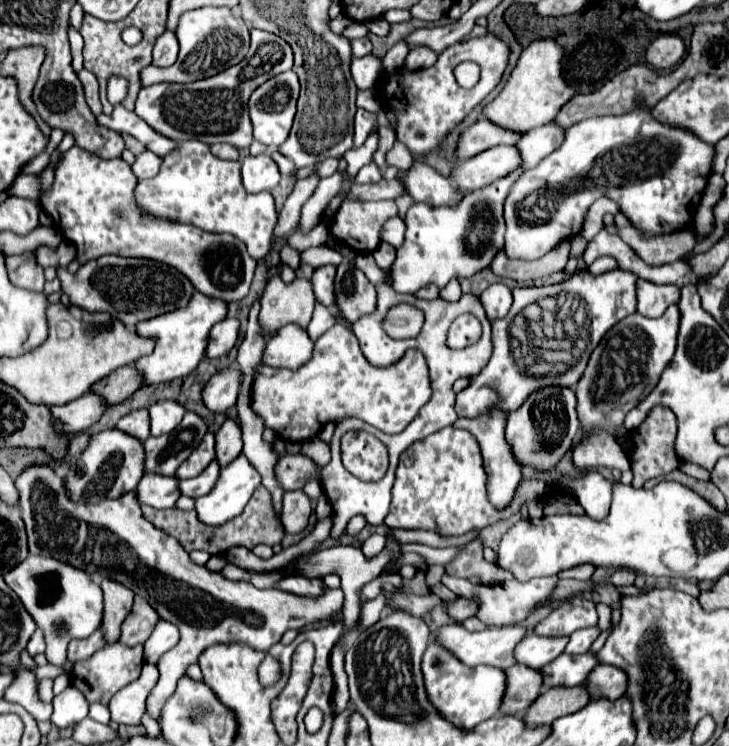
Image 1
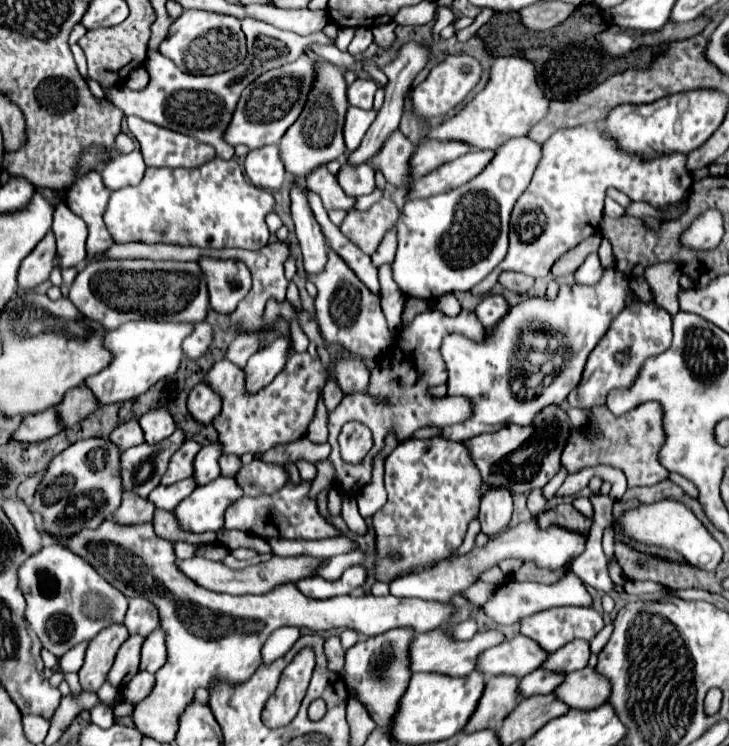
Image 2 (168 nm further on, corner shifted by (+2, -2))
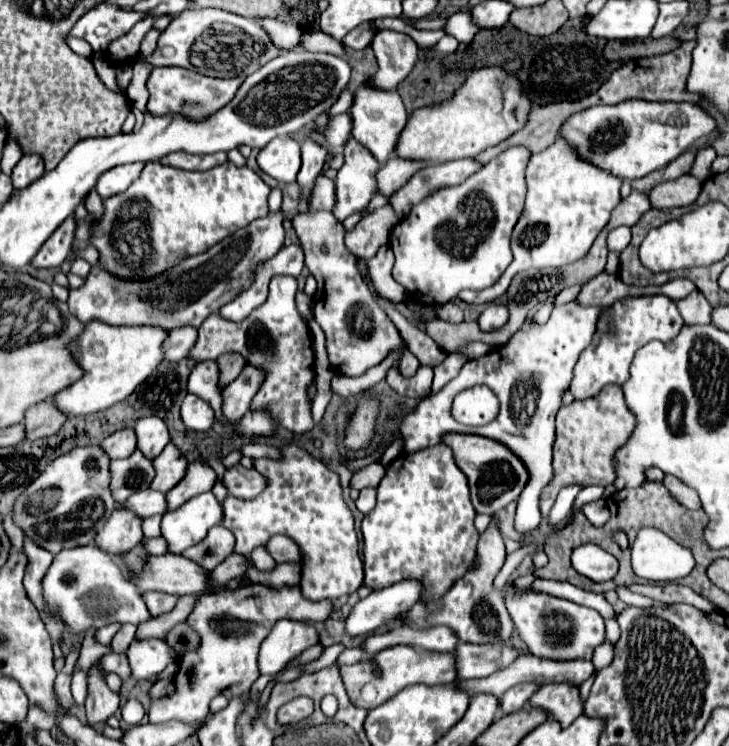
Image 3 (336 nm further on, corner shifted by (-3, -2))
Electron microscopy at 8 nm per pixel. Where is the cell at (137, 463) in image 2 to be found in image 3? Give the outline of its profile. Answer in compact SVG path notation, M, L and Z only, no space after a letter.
M136 450L130 458L124 460L112 460L110 462L110 490L114 502L124 502L132 492L146 490L152 482L154 468L152 460L142 456L140 450Z

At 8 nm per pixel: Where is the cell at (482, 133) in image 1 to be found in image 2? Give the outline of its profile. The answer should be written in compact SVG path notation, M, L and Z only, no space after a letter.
M429 140L417 146L415 156L411 158L413 178L421 178L433 170L437 170L441 164L451 162L459 156L465 156L467 152L475 150L473 146L461 142L461 140Z

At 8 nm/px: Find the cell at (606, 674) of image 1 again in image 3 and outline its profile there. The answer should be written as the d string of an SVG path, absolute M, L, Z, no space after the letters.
M546 684L536 690L536 696L528 700L530 708L544 710L562 728L572 724L582 714L580 692L572 684Z

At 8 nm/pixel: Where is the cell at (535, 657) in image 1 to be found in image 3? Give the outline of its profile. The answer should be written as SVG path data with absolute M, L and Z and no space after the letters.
M458 642L454 648L454 662L458 680L470 680L476 676L490 676L492 672L516 660L518 650L508 644L466 644Z

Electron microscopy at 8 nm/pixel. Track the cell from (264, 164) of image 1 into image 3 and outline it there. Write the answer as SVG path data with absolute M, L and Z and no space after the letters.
M276 138L258 154L260 168L282 184L296 182L300 170L300 144L292 138Z

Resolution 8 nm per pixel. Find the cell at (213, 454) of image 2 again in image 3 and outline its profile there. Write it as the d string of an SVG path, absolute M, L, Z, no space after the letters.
M208 464L188 466L186 476L166 494L166 512L172 512L190 498L212 490L214 482L216 482L216 474L212 472L212 468L208 468Z

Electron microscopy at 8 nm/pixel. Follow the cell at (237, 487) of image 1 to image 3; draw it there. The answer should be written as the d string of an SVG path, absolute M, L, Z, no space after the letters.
M212 492L198 494L182 504L176 512L162 516L162 538L168 544L168 552L182 554L186 548L204 540L208 528L222 522L222 510Z

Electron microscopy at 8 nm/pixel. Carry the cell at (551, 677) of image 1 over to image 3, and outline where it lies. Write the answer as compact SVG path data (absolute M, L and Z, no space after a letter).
M518 684L516 688L510 688L500 698L500 714L504 716L504 714L512 714L516 710L522 710L534 692L536 692L536 684Z

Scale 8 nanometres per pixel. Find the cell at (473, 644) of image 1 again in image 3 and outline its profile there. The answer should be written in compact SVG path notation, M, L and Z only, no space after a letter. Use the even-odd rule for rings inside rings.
M392 646L382 652L378 652L372 658L364 658L358 664L352 666L340 666L340 676L346 684L350 702L358 708L372 710L386 702L390 696L398 694L406 686L412 684L428 684L428 686L438 686L438 684L450 684L456 680L456 668L452 668L452 654L438 654L438 652L428 652L428 650L416 650L412 646ZM374 670L380 670L376 674Z

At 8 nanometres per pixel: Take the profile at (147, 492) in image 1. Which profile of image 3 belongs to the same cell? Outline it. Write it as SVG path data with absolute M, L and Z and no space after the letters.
M116 510L108 522L96 532L94 542L98 548L112 556L124 556L142 540L142 520L132 512Z

